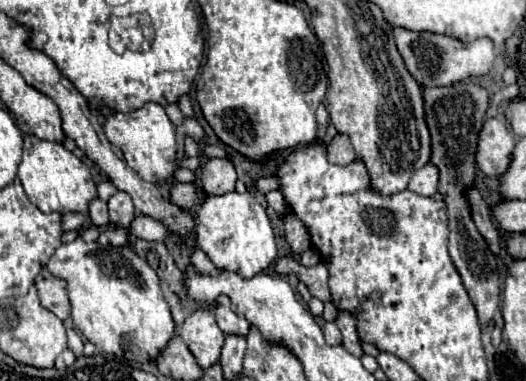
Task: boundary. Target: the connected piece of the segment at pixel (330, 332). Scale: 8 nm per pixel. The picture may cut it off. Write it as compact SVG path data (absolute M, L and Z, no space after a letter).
M327 322L323 328L323 334L325 334L327 344L341 344L341 332L335 322Z

